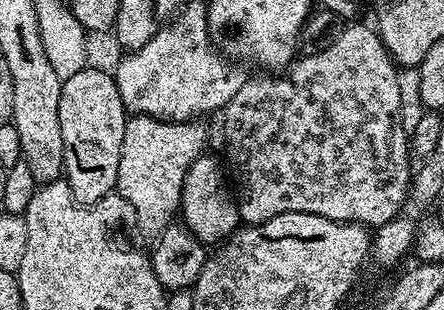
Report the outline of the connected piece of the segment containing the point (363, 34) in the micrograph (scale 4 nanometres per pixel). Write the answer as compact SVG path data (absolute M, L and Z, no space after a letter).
M349 23L330 46L326 46L321 52L301 55L283 74L260 74L257 80L256 77L248 79L242 90L238 90L238 94L234 94L234 98L230 98L230 102L222 110L224 148L228 151L226 164L234 181L234 195L241 221L248 226L265 224L270 218L278 218L278 214L301 212L318 214L322 218L337 220L343 224L379 226L396 217L408 203L410 183L410 136L404 132L400 117L399 76L398 65L388 52L388 47L381 42L380 33L375 27L368 25L367 28L364 24Z

